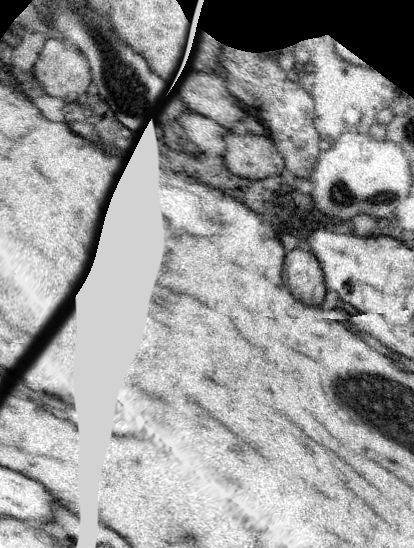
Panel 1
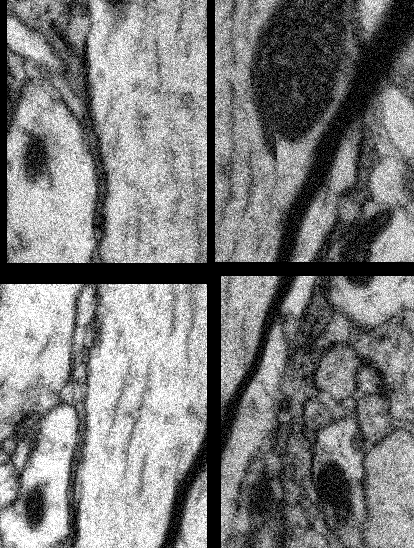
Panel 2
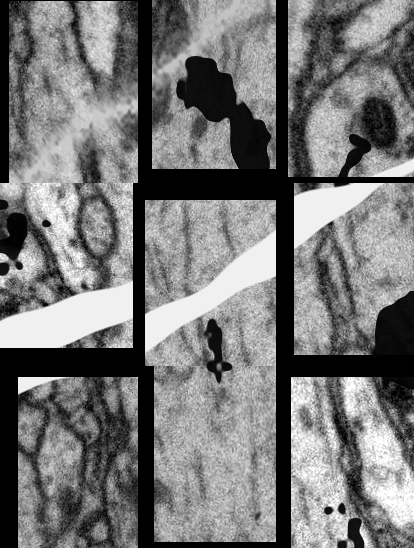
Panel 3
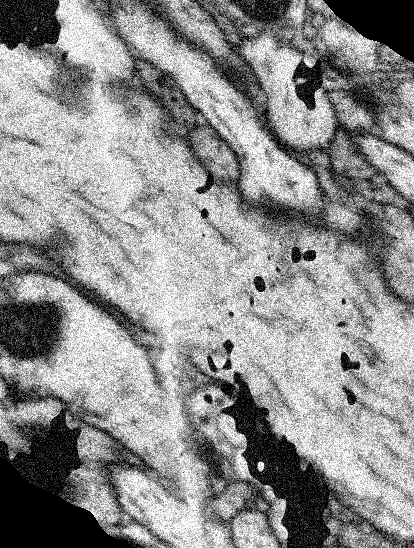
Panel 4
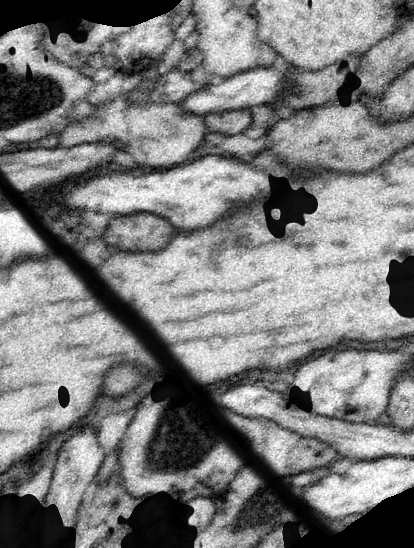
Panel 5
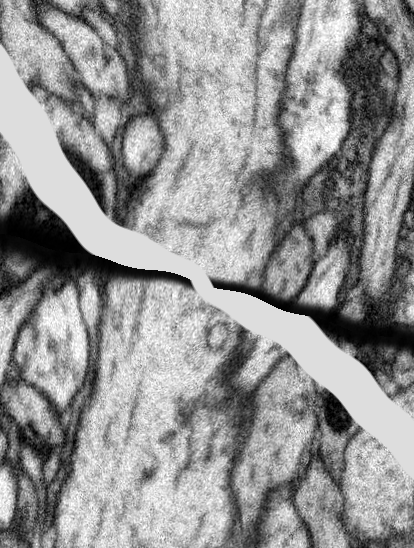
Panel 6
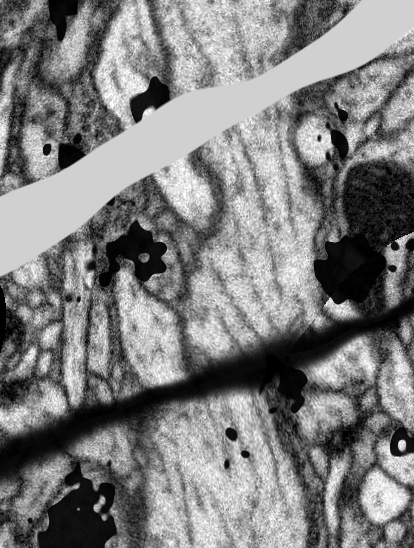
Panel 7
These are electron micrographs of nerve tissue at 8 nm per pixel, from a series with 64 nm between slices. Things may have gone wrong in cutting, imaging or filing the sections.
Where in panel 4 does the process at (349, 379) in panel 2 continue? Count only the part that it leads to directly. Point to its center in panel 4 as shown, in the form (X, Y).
(348, 161)

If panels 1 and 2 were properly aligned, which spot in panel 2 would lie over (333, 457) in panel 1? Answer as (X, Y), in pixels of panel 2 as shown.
(200, 116)

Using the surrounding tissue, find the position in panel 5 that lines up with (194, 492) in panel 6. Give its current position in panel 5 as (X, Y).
(392, 200)

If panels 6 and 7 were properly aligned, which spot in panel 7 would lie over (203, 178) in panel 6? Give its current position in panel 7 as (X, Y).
(258, 183)

